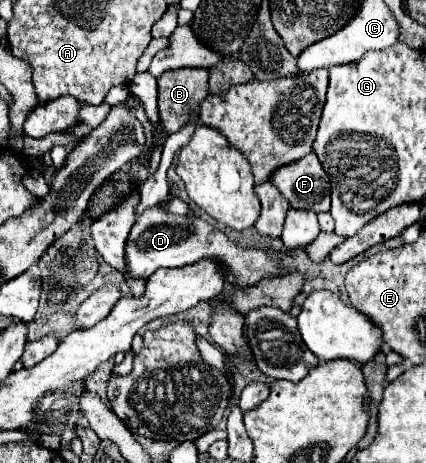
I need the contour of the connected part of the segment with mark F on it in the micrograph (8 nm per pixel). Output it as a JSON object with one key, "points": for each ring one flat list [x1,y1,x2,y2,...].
{"points":[[314,152,272,172,270,182,284,194,292,208,330,212,330,178]]}

